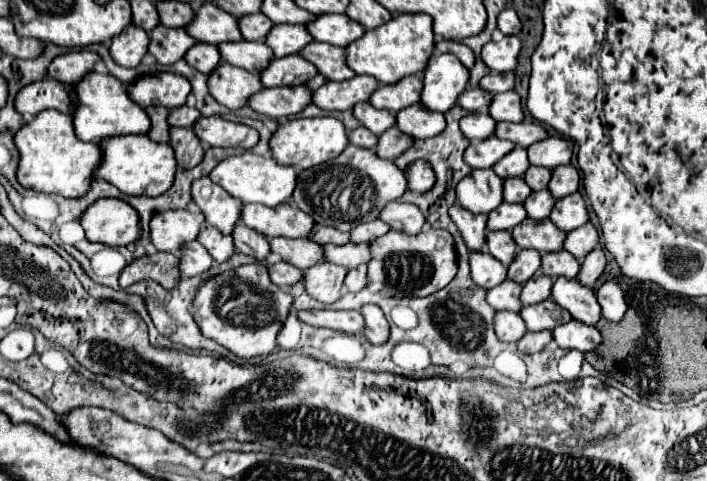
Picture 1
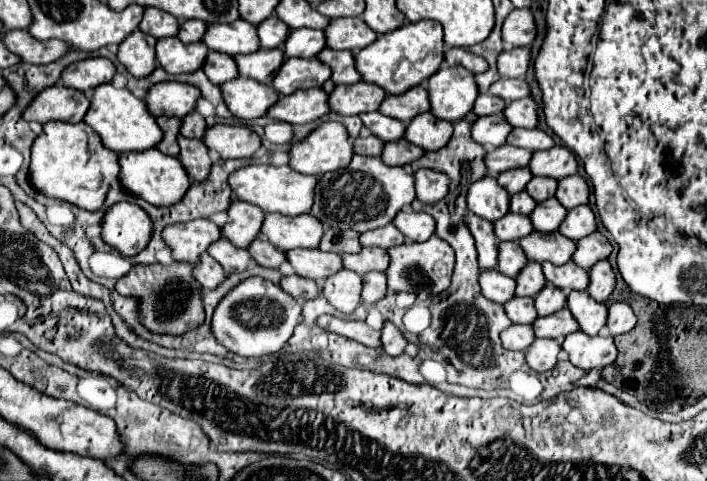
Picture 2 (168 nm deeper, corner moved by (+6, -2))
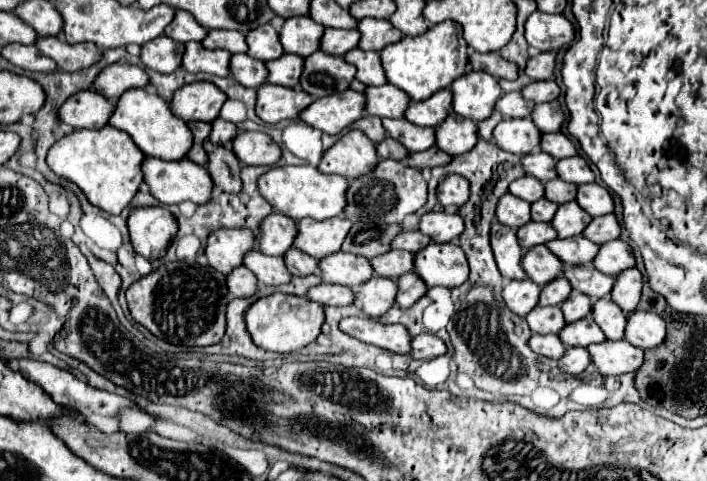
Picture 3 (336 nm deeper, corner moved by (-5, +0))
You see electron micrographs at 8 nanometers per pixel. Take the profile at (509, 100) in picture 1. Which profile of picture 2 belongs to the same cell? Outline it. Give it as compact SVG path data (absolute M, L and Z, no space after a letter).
M521 98L521 100L509 102L503 110L503 116L505 116L505 120L509 120L511 126L521 126L521 128L537 126L537 106L531 98Z

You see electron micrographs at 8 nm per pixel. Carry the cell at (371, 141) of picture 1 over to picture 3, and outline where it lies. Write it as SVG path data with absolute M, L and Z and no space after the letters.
M394 138L382 140L382 142L376 146L376 150L378 150L378 156L380 156L380 158L392 158L392 160L406 160L408 154L410 154L410 152L408 152L398 140L394 140Z

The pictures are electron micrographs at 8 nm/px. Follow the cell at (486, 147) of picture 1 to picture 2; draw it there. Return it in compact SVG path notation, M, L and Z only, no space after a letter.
M503 144L501 148L495 148L495 150L491 150L491 152L485 154L485 166L489 168L491 176L497 176L503 170L527 166L529 158L531 158L529 150L513 148L509 144Z

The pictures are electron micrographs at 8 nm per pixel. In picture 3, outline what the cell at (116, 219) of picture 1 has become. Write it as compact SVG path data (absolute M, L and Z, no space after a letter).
M160 206L152 208L136 208L128 218L130 240L136 254L158 260L166 254L170 242L178 232L178 222L172 212Z

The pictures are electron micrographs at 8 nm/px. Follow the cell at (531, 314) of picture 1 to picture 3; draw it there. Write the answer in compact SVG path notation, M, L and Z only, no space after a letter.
M592 316L566 324L558 336L566 346L582 346L582 348L588 348L590 344L606 340L604 332L600 330L600 326L594 322Z

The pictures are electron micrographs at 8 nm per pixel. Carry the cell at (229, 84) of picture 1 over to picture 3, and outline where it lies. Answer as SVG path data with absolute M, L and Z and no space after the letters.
M262 84L258 88L256 114L268 122L278 124L282 120L296 120L300 110L306 110L314 100L302 88L286 88L276 84Z

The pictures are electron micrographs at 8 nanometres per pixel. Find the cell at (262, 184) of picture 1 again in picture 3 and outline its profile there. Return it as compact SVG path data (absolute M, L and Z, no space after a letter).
M282 166L272 168L264 176L260 176L260 194L274 206L276 212L282 212L284 216L290 216L294 220L300 218L314 218L314 220L326 220L340 216L346 206L346 190L348 180L344 176L334 174L322 174L314 166Z

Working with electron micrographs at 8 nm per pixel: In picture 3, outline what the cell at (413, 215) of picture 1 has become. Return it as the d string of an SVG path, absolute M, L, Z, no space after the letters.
M428 212L420 218L420 232L428 234L432 242L452 242L464 232L464 220L460 214L450 212Z

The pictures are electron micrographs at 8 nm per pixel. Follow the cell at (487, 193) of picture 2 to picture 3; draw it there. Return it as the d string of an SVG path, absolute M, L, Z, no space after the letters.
M504 194L498 202L496 218L500 224L518 230L520 226L530 222L530 204L512 194Z

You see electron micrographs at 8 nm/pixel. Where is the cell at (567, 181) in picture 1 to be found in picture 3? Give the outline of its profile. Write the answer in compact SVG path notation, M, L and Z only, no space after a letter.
M594 182L578 186L576 202L580 204L582 210L586 210L594 218L614 212L614 198L612 198L612 194L604 186L598 186Z

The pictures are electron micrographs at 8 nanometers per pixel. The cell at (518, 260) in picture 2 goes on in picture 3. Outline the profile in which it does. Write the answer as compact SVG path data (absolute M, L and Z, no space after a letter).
M534 246L524 254L522 262L526 274L530 280L534 280L538 286L546 286L548 282L560 278L564 274L564 262L554 256L546 246Z

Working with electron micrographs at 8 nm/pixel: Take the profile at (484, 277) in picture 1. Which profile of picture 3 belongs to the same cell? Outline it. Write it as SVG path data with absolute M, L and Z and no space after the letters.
M520 280L520 282L506 282L504 286L504 302L516 316L526 316L540 298L540 286L536 286L532 280Z

